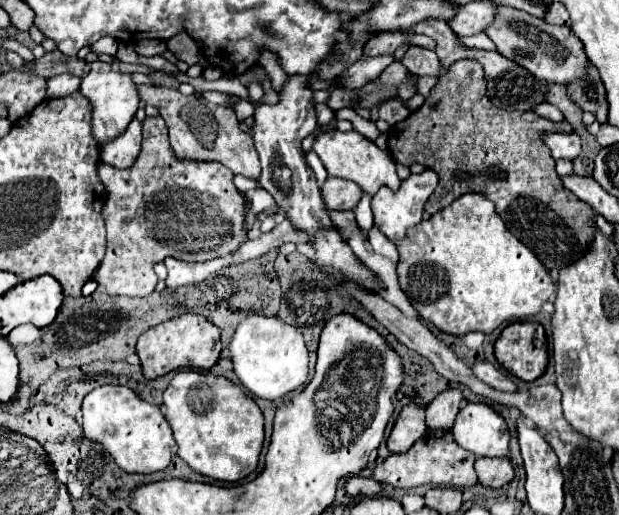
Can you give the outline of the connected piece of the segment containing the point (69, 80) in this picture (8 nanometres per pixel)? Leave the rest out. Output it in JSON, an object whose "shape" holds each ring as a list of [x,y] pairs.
{"shape":[[[69,73],[57,75],[47,81],[47,97],[63,97],[77,91],[77,87],[79,87],[79,79],[75,75]]]}

